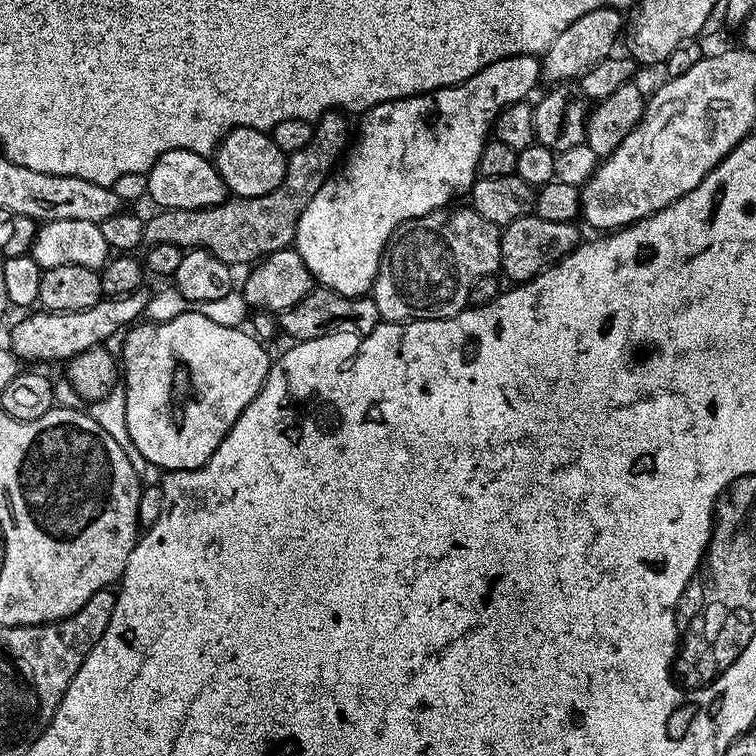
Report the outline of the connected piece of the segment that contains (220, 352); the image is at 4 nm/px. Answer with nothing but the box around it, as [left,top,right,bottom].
[122,311,270,472]

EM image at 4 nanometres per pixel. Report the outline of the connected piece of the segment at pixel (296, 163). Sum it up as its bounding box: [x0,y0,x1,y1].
[144,110,350,266]

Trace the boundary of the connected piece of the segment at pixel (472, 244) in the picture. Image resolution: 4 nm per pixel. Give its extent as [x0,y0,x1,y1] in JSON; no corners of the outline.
[371,206,500,321]

